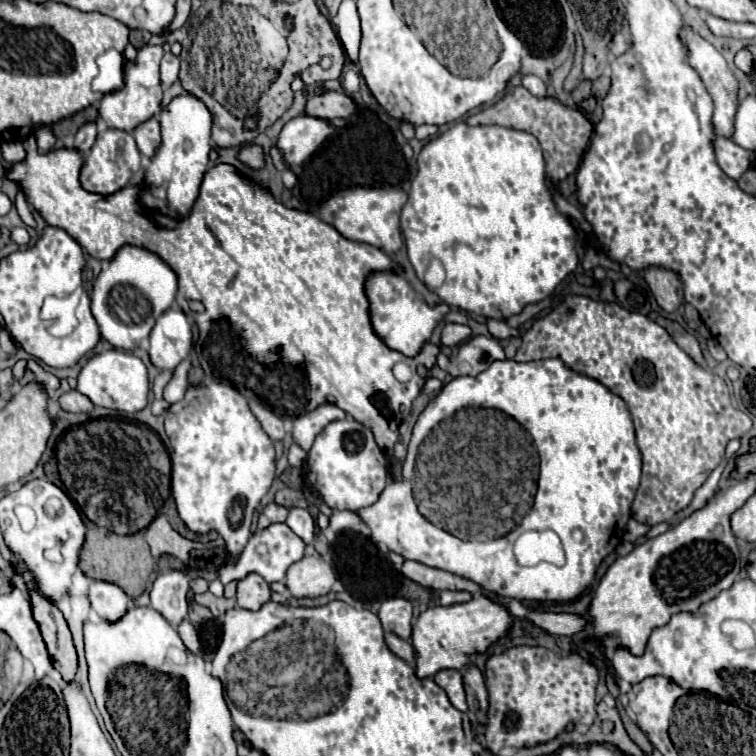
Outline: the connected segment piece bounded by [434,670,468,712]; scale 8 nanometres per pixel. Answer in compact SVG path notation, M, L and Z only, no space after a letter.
M440 670L434 676L434 682L446 690L450 702L454 708L460 712L466 712L466 694L464 694L464 684L462 684L462 672L460 670Z

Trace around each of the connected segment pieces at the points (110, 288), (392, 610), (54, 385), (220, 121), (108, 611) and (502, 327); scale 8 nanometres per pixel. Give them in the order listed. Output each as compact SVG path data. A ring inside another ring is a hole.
M126 244L122 246L114 258L108 262L108 268L104 268L96 278L94 278L94 284L92 284L92 294L90 294L90 310L94 314L94 320L98 322L100 326L100 332L102 336L114 346L114 348L120 348L120 350L134 350L142 344L142 340L148 338L150 330L154 328L156 324L156 318L160 314L164 314L170 304L174 302L176 298L176 290L178 290L178 276L174 274L174 270L154 252L146 250L146 248L140 248L140 246L132 246L132 244Z
M390 598L382 602L378 612L384 632L392 632L404 640L412 636L412 604L404 598Z
M34 359L28 360L27 367L36 375L36 382L38 382L45 390L50 391L59 388L59 378L43 369Z
M200 98L206 106L212 106L212 140L218 148L232 148L242 146L246 142L252 142L260 134L260 126L254 130L244 128L244 122L238 118L232 118L224 106L220 106L214 98Z
M92 580L92 584L90 584L90 602L92 602L94 612L102 620L118 622L128 612L130 598L116 584Z
M488 320L488 330L494 338L508 338L508 336L516 336L516 330L512 330L506 322L502 320Z

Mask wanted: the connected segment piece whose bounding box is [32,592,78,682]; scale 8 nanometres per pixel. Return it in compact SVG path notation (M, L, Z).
M32 592L32 608L36 622L40 622L40 630L54 668L62 674L64 682L72 682L78 670L78 656L64 616L52 602L48 602L38 592Z

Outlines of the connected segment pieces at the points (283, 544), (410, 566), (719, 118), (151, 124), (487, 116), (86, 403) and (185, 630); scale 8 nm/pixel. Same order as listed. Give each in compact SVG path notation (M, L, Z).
M276 522L276 524L270 524L270 526L264 528L264 530L256 530L256 532L250 536L246 548L242 550L238 562L236 562L234 566L230 566L230 568L222 568L218 578L220 578L222 584L228 584L230 580L242 580L244 576L256 572L256 574L260 574L268 584L272 584L272 582L284 582L284 576L286 576L288 566L294 564L294 562L298 562L298 560L304 556L304 550L306 550L304 540L302 540L300 536L296 536L296 534L288 528L288 524Z
M404 560L402 564L402 574L418 584L422 584L424 588L442 592L442 590L468 590L468 592L482 592L480 586L476 586L474 582L460 578L456 574L450 574L446 570L438 570L438 568L430 568L424 566L420 562L414 560Z
M688 26L684 28L682 32L682 38L688 46L688 62L692 68L696 68L696 72L702 76L710 96L714 98L714 128L716 128L716 134L718 136L730 136L732 134L732 118L736 114L736 106L738 106L738 100L736 100L736 90L738 90L738 82L736 78L732 76L724 56L710 44L706 42L704 38L700 38L694 30L690 30Z
M150 118L150 120L146 120L144 124L140 124L140 126L134 130L134 138L136 138L138 150L140 150L146 158L152 158L154 152L158 150L158 146L160 146L160 142L162 142L158 118Z
M516 86L510 94L506 94L502 100L492 104L490 108L480 110L478 114L472 114L466 118L466 124L478 126L478 124L496 124L504 128L524 130L538 138L544 162L546 162L546 174L552 184L564 180L568 174L576 173L582 154L590 142L590 136L594 132L592 122L576 108L560 104L556 98L536 98L532 96L524 86Z
M70 390L68 394L64 394L60 398L60 406L66 412L74 412L74 414L88 414L88 412L94 410L94 404L90 402L90 398L80 394L78 390Z
M184 620L184 622L178 626L178 634L180 634L180 638L182 638L184 646L186 646L186 648L188 648L192 654L198 654L198 652L200 652L198 634L196 634L194 626L192 626L188 620Z

